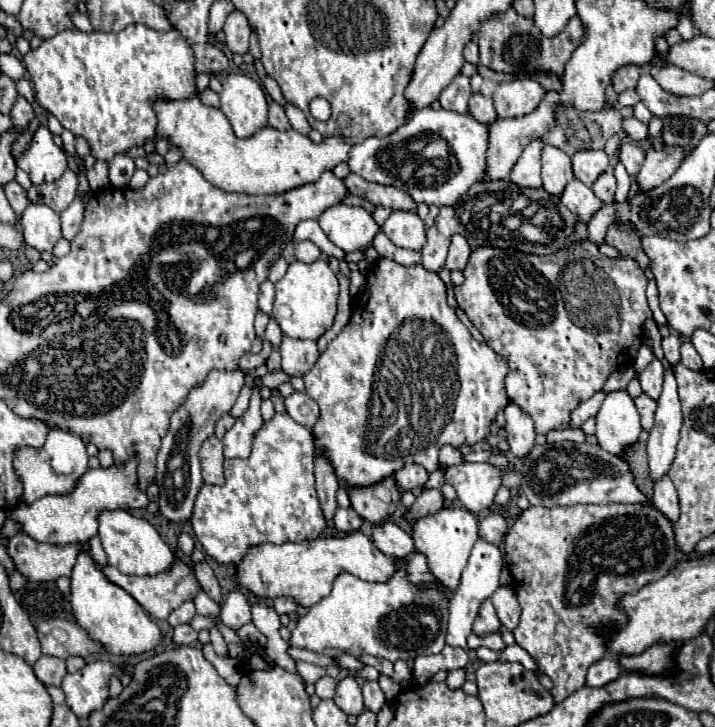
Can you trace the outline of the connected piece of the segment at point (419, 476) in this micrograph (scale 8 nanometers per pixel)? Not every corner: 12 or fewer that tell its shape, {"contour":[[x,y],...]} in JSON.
{"contour":[[415,463],[395,473],[395,483],[403,491],[423,487],[429,473]]}

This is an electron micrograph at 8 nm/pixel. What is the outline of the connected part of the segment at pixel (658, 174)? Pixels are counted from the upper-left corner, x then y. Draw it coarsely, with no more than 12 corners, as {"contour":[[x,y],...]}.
{"contour":[[651,147],[635,177],[639,193],[667,181],[681,149]]}

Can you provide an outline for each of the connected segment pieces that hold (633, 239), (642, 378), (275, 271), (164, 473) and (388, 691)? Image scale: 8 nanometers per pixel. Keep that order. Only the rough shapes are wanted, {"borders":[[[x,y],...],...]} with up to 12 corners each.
{"borders":[[[611,225],[605,243],[633,257],[643,269],[649,257],[627,225]],[[653,359],[639,383],[643,393],[651,399],[659,399],[663,385],[663,365]],[[279,257],[269,269],[269,281],[277,283],[285,271],[287,261]],[[211,371],[171,415],[157,455],[159,509],[193,515],[199,447],[245,375]],[[385,675],[379,677],[379,685],[387,701],[395,701],[401,687]]]}

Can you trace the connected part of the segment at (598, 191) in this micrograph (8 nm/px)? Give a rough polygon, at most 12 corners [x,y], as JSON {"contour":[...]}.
{"contour":[[609,167],[591,185],[593,193],[603,201],[613,201],[615,175]]}

